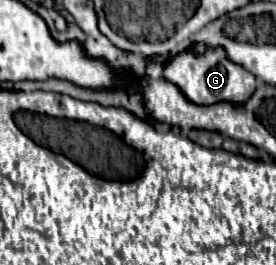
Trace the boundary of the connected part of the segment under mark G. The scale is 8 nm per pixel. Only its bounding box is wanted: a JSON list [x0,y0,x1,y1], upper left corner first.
[163,49,257,105]

